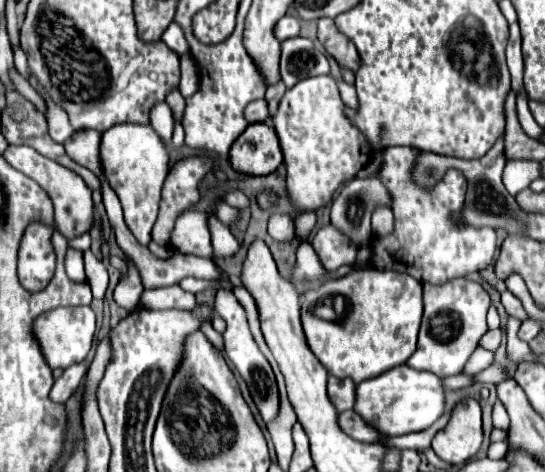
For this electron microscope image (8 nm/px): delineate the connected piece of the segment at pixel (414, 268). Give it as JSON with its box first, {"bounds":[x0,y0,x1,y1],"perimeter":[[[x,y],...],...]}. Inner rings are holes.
{"bounds":[370,146,496,284],"perimeter":[[[392,146],[386,148],[382,156],[384,164],[378,176],[394,196],[392,212],[396,218],[396,230],[386,238],[374,240],[374,254],[370,258],[372,268],[398,270],[414,276],[420,282],[444,284],[452,278],[480,272],[494,262],[496,232],[492,228],[460,226],[452,220],[452,214],[462,210],[466,194],[466,178],[458,170],[448,170],[448,174],[432,190],[424,190],[414,186],[410,180],[410,172],[418,156],[416,148]],[[394,262],[402,262],[404,266],[398,268]]]}

